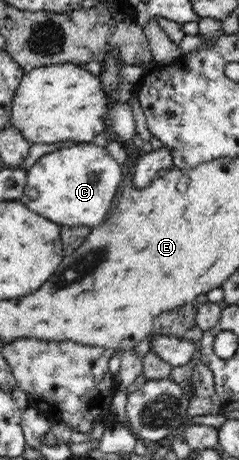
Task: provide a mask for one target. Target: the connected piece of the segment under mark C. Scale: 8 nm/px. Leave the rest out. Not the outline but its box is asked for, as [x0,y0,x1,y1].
[23,142,123,228]

